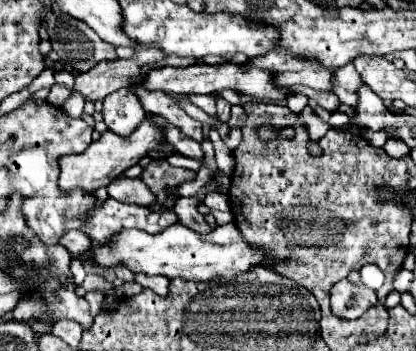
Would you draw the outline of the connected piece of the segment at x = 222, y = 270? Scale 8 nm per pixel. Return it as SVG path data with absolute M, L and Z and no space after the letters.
M175 222L173 226L169 226L159 234L147 234L143 230L121 230L109 242L91 246L87 258L95 262L99 268L109 270L109 268L125 266L135 274L147 274L147 276L159 274L169 280L173 278L213 280L217 276L233 278L239 272L249 270L251 266L261 266L265 260L257 248L249 246L241 238L241 232L233 222L225 226L217 226L211 234L197 234L181 222Z

